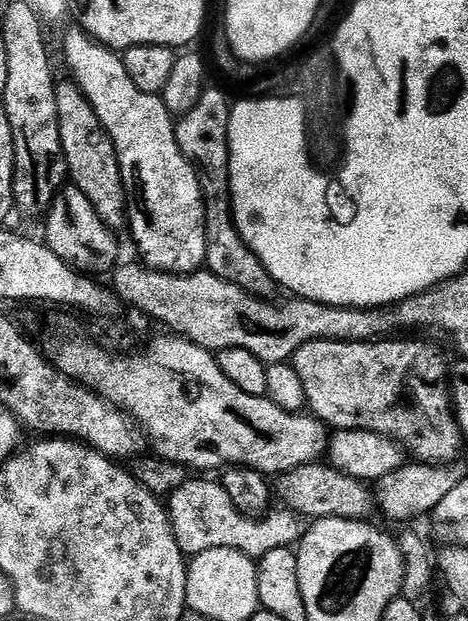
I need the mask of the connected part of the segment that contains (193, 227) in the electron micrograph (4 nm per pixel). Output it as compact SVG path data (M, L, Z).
M72 28L72 31L64 38L64 58L68 61L68 66L72 69L71 77L82 88L82 92L90 100L90 104L94 108L94 112L98 112L98 120L102 120L102 124L106 128L106 132L110 136L110 140L114 140L114 148L118 152L118 164L122 172L122 184L128 193L128 217L127 225L132 226L132 238L136 241L136 250L141 254L143 265L149 270L160 270L163 274L195 274L197 270L204 266L206 260L206 224L204 223L204 197L200 191L200 181L196 175L196 169L188 163L186 156L182 152L182 148L178 148L178 140L176 139L176 122L174 116L166 108L163 97L159 94L147 94L142 92L134 85L134 80L130 80L130 75L124 67L123 57L117 51L108 49L94 41L89 34L85 34L79 28Z

